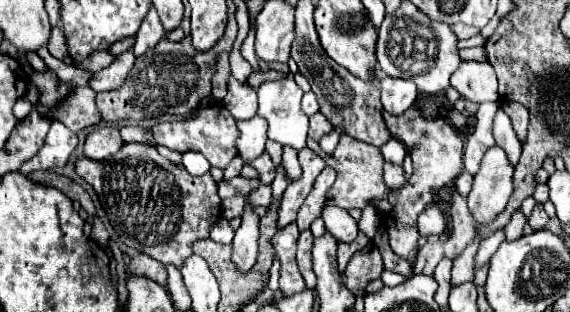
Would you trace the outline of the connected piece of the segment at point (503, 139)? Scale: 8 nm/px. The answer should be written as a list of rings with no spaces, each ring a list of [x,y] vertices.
[[[498,109],[496,117],[494,117],[494,127],[492,127],[492,131],[494,131],[496,145],[500,145],[500,147],[508,153],[508,157],[510,157],[510,161],[512,161],[512,165],[515,167],[522,152],[521,142],[518,140],[518,137],[516,137],[516,133],[514,133],[514,129],[512,129],[512,121],[510,121],[510,117],[504,113],[504,109]]]

